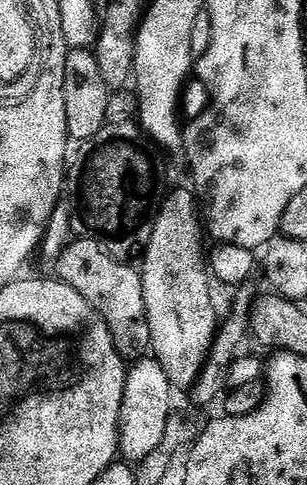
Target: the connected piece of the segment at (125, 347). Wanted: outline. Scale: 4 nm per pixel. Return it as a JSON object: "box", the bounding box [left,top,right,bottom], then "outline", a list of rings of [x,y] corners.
{"box":[52,238,151,362],"outline":[[[74,238],[53,261],[52,268],[57,279],[72,286],[72,290],[76,290],[76,294],[80,294],[80,298],[84,298],[84,302],[91,304],[100,318],[104,318],[123,360],[137,362],[147,359],[151,351],[150,327],[146,317],[142,273],[137,267],[129,268],[126,264],[129,263],[117,256],[109,256],[96,242]]]}

